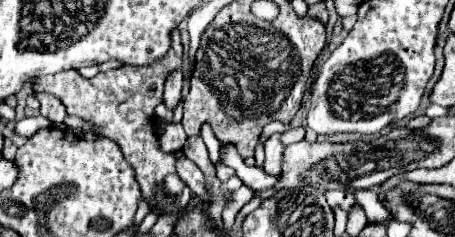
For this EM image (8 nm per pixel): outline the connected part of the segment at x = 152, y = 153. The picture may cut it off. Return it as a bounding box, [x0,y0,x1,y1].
[32,28,182,200]

